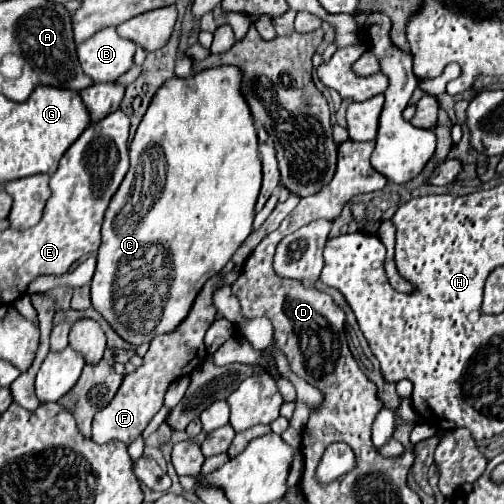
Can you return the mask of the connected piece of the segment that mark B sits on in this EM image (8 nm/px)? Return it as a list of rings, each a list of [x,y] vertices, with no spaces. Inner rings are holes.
[[[115,26],[95,32],[77,46],[81,68],[93,82],[115,82],[133,66],[135,44],[121,38]]]

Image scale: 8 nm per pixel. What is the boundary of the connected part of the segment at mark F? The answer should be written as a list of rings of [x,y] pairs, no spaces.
[[[223,274],[213,276],[203,286],[199,296],[195,298],[195,304],[193,304],[189,316],[183,320],[183,324],[175,332],[157,336],[151,342],[149,352],[143,358],[143,366],[139,366],[133,374],[127,374],[119,392],[115,394],[115,398],[93,416],[93,426],[91,426],[91,440],[93,442],[103,444],[107,440],[121,440],[125,444],[131,444],[145,430],[147,422],[151,422],[151,418],[163,406],[163,396],[165,396],[169,384],[175,378],[189,374],[195,366],[199,366],[203,362],[203,358],[207,358],[203,336],[205,336],[207,328],[215,322],[217,308],[213,306],[213,294],[221,286],[225,286]]]

